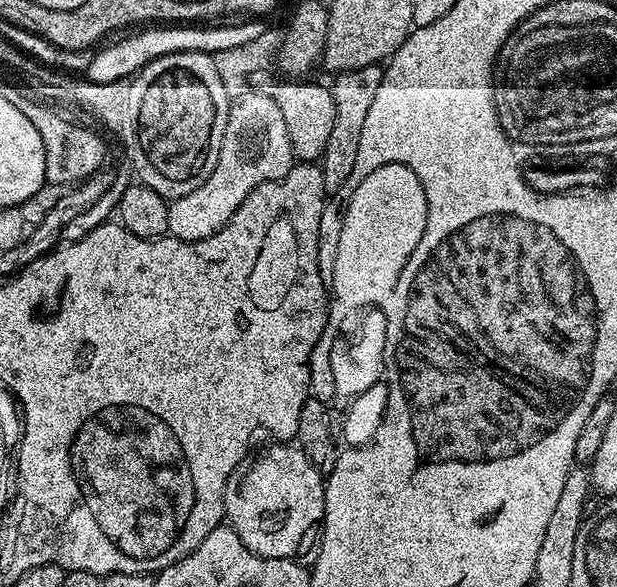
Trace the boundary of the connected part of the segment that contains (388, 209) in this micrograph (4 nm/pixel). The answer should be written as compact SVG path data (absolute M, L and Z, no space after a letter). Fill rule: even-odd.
M397 163L374 169L374 173L354 189L344 208L344 217L339 220L330 279L348 279L348 271L368 271L368 279L384 279L384 295L388 295L388 291L397 291L402 269L406 261L410 261L410 253L418 249L418 241L422 241L422 229L426 229L426 193L419 177L406 169L406 165Z

